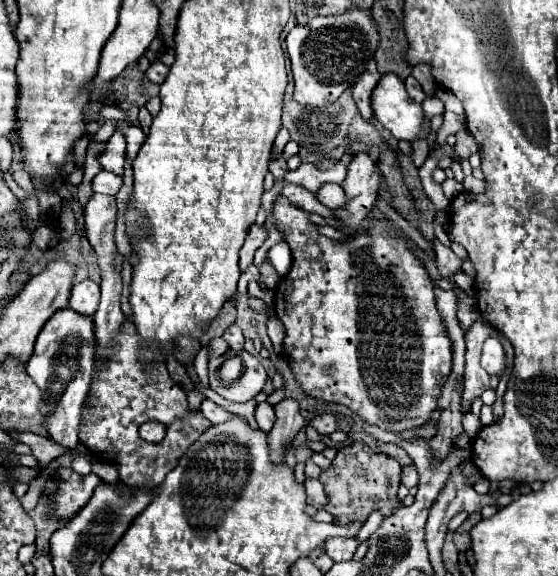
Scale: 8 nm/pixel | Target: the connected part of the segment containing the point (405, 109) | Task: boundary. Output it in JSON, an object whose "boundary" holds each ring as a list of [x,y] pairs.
{"boundary":[[[386,73],[374,89],[372,109],[376,119],[398,139],[414,143],[422,137],[422,105],[410,99],[404,83],[394,73]]]}

